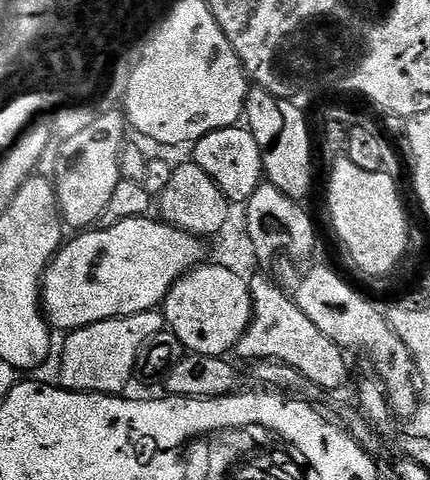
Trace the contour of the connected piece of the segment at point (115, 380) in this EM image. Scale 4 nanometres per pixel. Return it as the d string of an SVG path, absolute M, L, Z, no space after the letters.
M151 309L129 317L115 317L98 323L90 323L81 329L71 330L64 341L64 350L60 353L60 381L66 389L76 393L106 393L120 395L131 383L136 373L138 351L142 343L155 333L163 333L166 322L163 312Z

